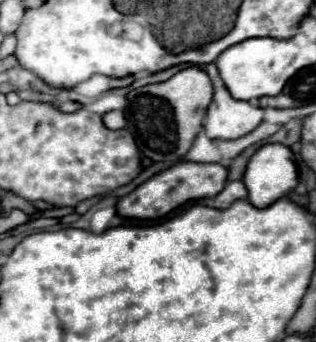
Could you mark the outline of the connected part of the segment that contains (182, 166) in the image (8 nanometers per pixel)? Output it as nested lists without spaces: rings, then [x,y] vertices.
[[[179,162],[165,172],[155,174],[147,182],[139,184],[133,192],[123,196],[117,202],[117,214],[123,218],[137,218],[137,220],[157,220],[173,212],[175,208],[183,206],[191,200],[201,200],[219,194],[227,180],[227,168],[219,164],[199,164],[199,162]]]

